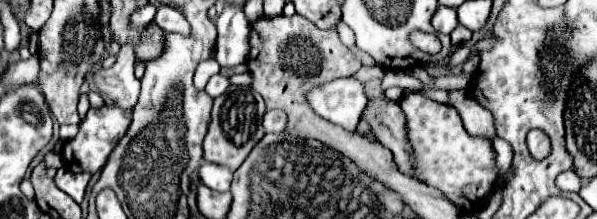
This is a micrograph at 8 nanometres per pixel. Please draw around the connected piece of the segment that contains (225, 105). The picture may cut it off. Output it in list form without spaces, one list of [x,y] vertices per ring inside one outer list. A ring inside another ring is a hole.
[[[230,85],[230,89],[224,95],[214,99],[212,121],[204,137],[204,159],[208,163],[226,165],[228,169],[236,171],[248,157],[248,153],[254,149],[254,145],[264,137],[262,117],[264,117],[264,101],[260,93],[254,93],[254,89],[250,87]]]

